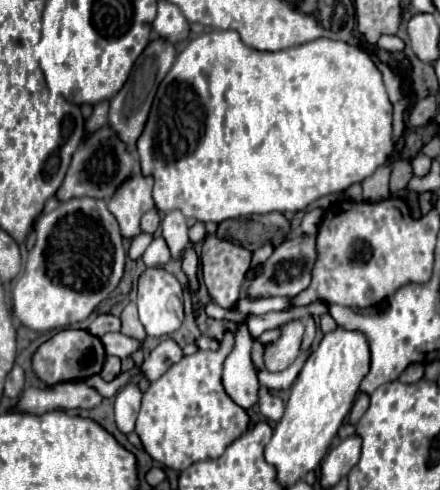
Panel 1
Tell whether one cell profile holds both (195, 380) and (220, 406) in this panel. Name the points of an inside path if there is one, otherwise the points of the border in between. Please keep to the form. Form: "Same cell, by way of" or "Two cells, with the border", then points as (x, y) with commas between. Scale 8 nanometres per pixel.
Same cell, by way of (200, 396)

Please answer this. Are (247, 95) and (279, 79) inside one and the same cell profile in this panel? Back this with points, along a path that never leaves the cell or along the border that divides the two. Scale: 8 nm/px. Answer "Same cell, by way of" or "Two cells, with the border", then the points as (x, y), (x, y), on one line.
Same cell, by way of (264, 94)

